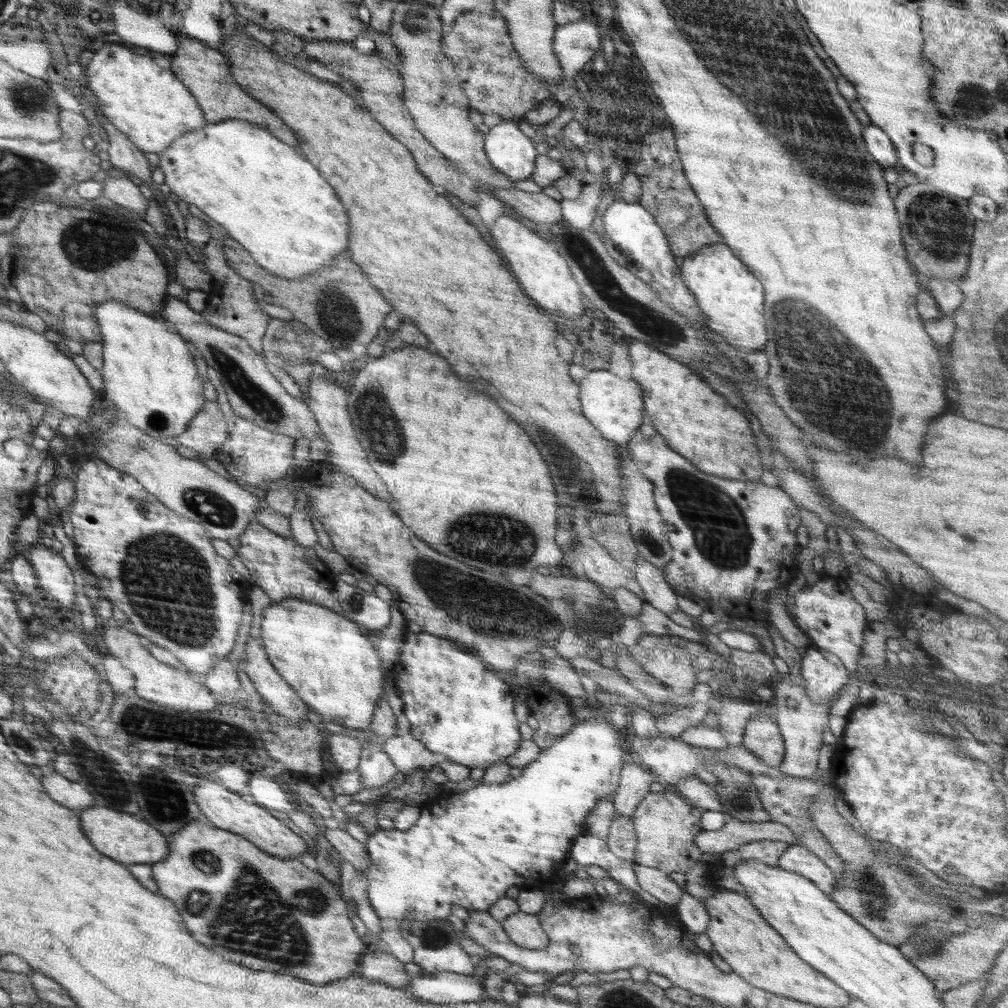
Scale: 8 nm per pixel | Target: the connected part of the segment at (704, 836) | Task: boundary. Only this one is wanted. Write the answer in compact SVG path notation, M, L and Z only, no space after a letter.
M726 819L720 830L700 831L694 843L703 853L714 854L738 850L745 844L760 840L797 844L797 838L790 827L778 821L751 823L736 819Z

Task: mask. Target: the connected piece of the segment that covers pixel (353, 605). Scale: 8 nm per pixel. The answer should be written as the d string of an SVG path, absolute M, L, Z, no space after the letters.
M337 578L334 590L343 615L370 630L381 630L391 621L391 606L382 598Z

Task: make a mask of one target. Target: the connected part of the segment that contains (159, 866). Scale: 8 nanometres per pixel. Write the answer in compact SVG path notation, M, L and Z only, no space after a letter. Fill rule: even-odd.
M192 822L192 824L184 826L180 832L176 832L168 841L169 855L164 860L151 864L153 879L157 884L156 893L166 896L166 898L176 904L178 914L184 920L190 936L194 936L194 940L198 940L200 944L206 944L212 952L218 952L218 956L222 956L224 960L230 960L230 962L236 962L236 964L242 964L242 966L254 968L254 970L272 970L272 972L278 972L280 970L280 974L288 974L288 976L294 976L294 978L302 978L302 980L312 982L312 984L322 985L356 974L359 968L360 958L366 951L364 949L365 943L360 935L356 933L355 925L351 919L352 915L349 913L348 904L342 899L338 893L339 888L336 887L336 883L330 878L322 876L316 871L306 867L296 857L293 859L281 859L269 855L249 840L246 840L243 836L211 824L206 824L205 822ZM224 884L228 884L228 892L220 892L224 888Z

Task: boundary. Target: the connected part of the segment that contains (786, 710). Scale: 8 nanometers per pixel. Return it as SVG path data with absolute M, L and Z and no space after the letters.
M790 674L788 678L778 678L773 685L773 698L776 703L776 719L783 736L785 753L779 764L782 772L796 778L812 779L818 777L819 750L822 746L822 732L829 727L829 710L832 701L812 702L806 694L805 680L801 674Z

